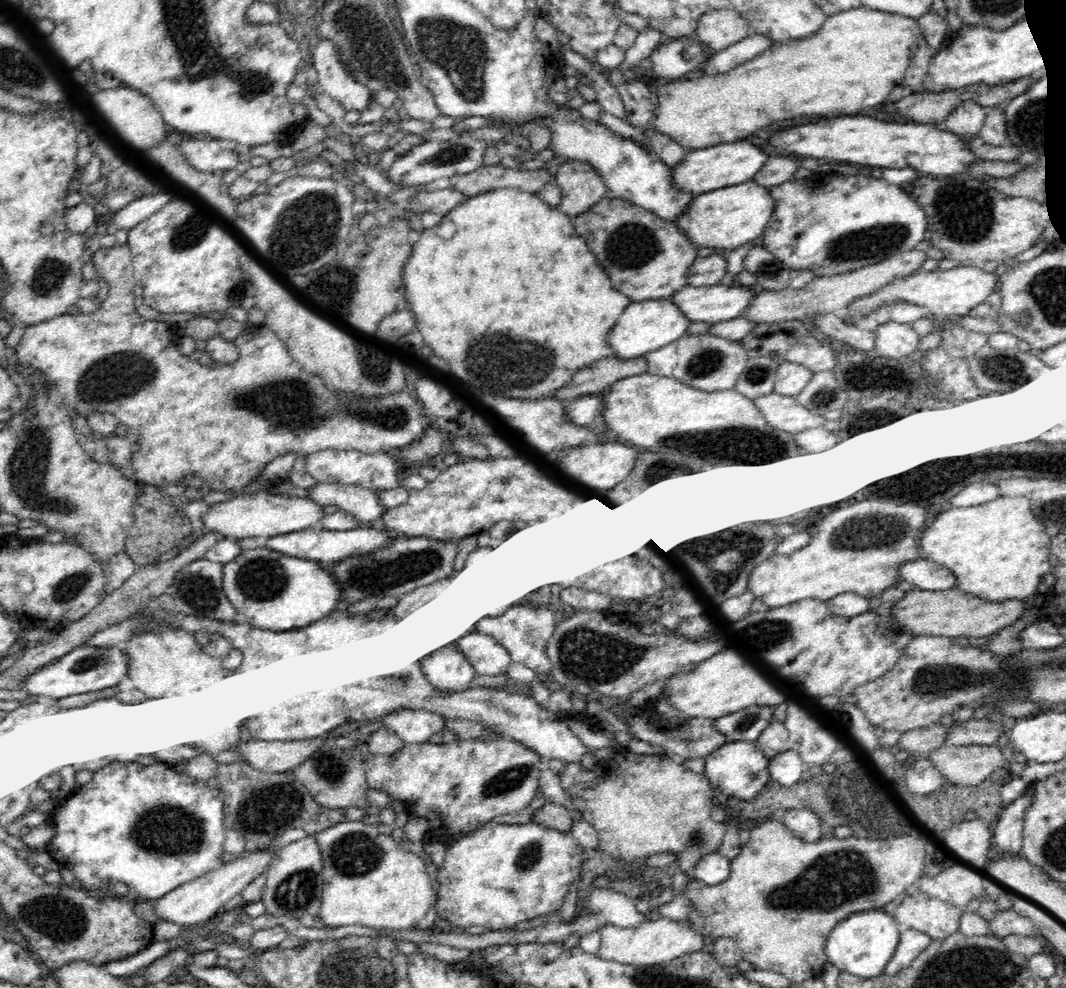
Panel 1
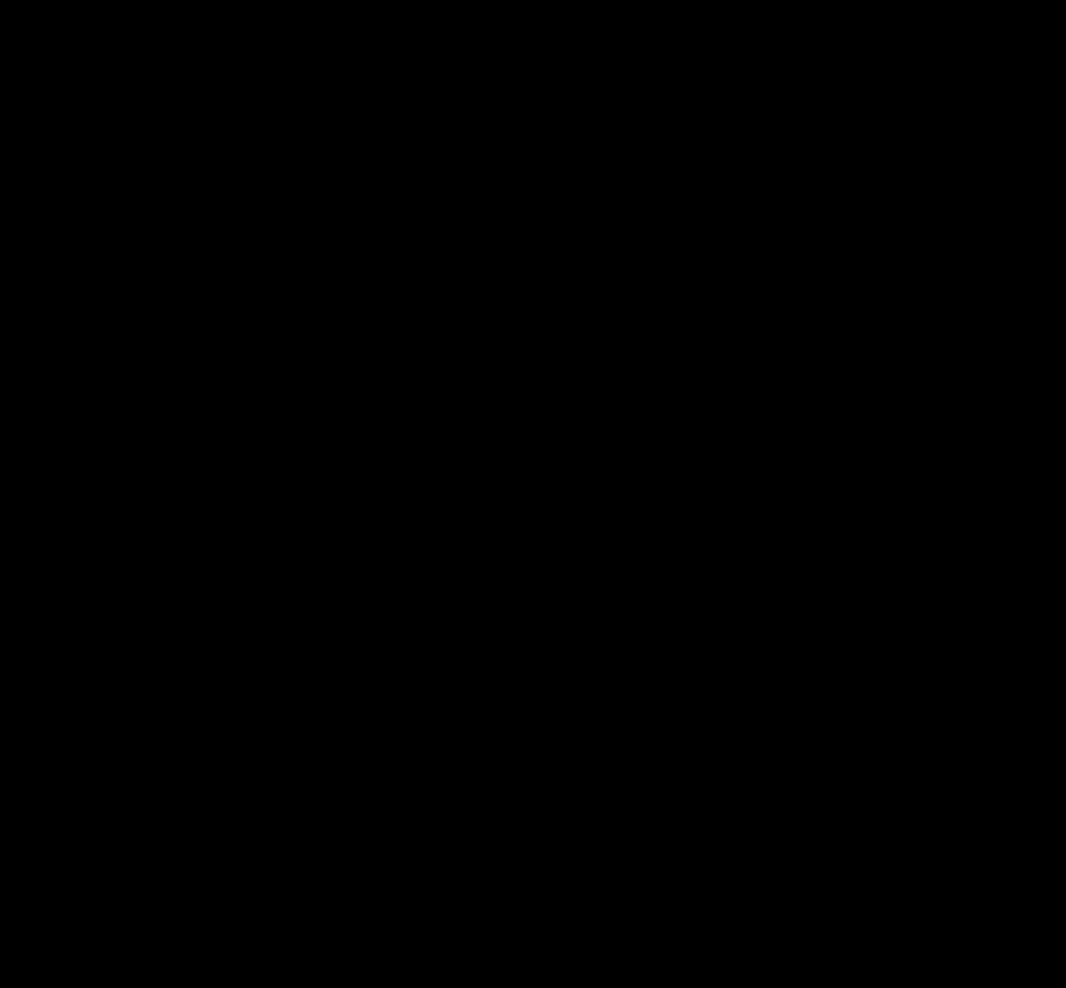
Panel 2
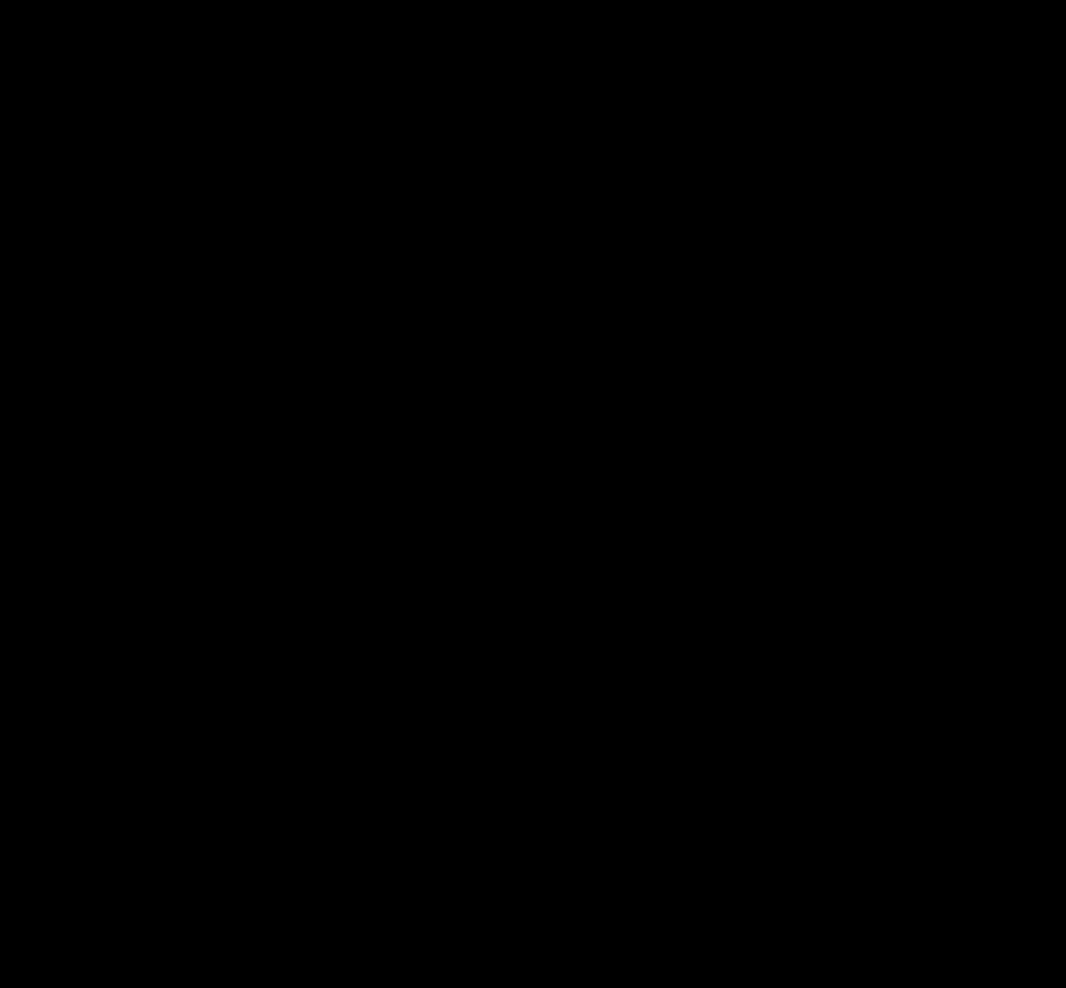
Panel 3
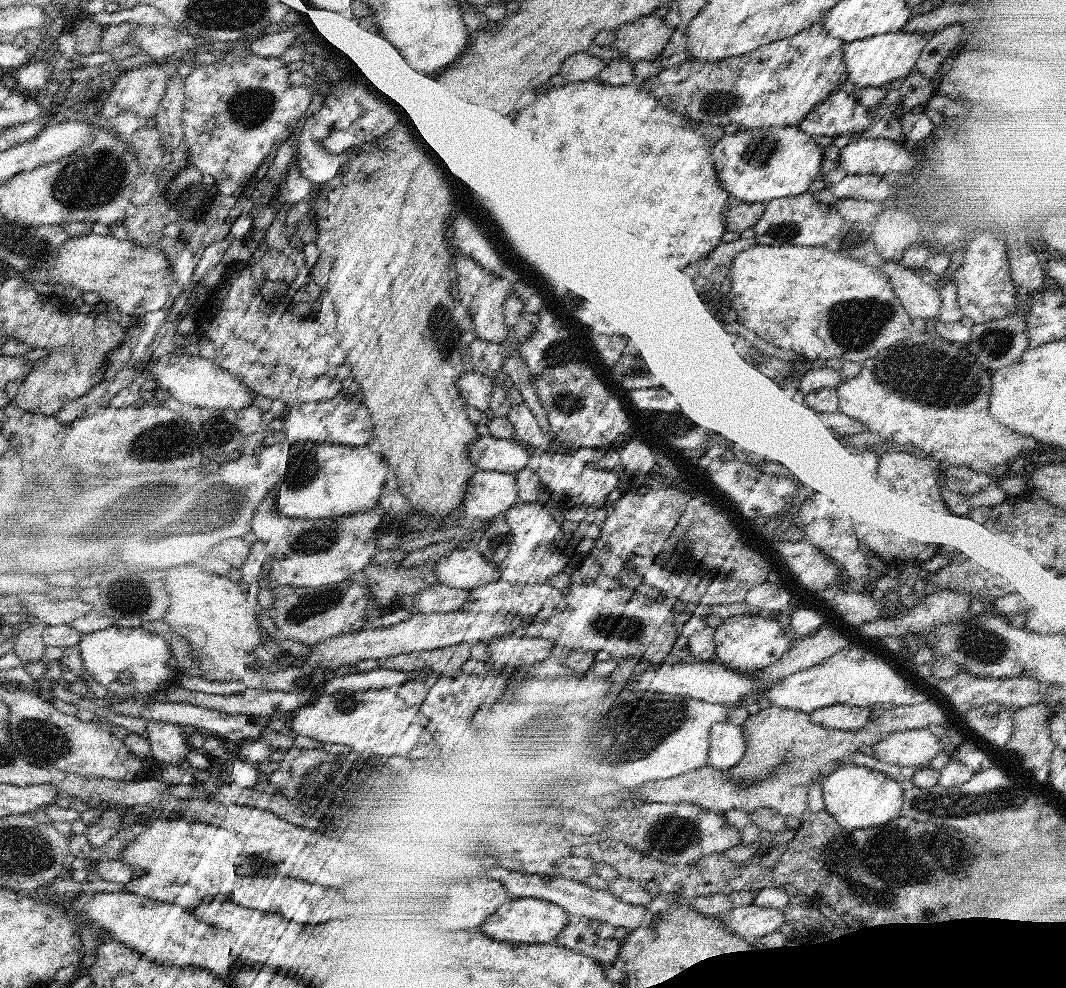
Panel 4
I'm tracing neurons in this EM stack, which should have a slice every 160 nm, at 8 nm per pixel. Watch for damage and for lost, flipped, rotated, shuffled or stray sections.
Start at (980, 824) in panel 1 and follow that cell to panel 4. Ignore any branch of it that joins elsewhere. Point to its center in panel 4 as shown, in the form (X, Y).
(988, 729)

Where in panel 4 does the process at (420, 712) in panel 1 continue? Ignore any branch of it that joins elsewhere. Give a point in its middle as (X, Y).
(464, 570)

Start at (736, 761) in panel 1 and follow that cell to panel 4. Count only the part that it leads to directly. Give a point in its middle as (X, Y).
(749, 643)

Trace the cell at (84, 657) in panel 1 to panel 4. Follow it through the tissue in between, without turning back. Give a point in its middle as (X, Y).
(217, 508)

